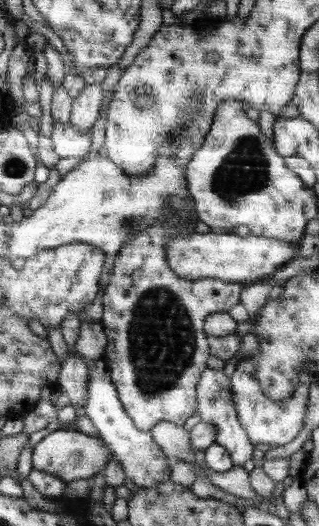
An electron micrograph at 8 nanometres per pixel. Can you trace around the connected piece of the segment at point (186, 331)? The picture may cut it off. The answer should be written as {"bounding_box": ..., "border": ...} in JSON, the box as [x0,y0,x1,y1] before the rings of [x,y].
{"bounding_box":[100,225,241,431],"border":[[[153,225],[148,231],[142,231],[140,235],[133,241],[128,241],[124,244],[124,247],[120,249],[120,252],[115,255],[114,269],[111,275],[110,283],[103,289],[104,297],[102,299],[103,315],[100,319],[104,326],[105,333],[107,333],[108,343],[105,348],[104,355],[101,359],[106,363],[108,367],[109,375],[112,382],[115,384],[119,399],[124,405],[125,413],[132,417],[132,421],[136,424],[137,429],[149,431],[155,425],[169,421],[183,426],[183,421],[191,415],[195,415],[197,411],[196,400],[196,385],[200,381],[201,375],[205,367],[207,367],[207,359],[211,357],[209,355],[209,345],[207,345],[207,333],[205,333],[204,323],[208,316],[214,313],[228,312],[231,307],[239,303],[239,291],[241,291],[241,283],[225,283],[223,280],[215,279],[202,279],[202,280],[189,280],[181,278],[171,269],[169,265],[169,258],[167,257],[166,249],[164,248],[170,241],[177,236],[186,236],[187,234],[195,232],[195,227],[185,225],[182,227],[167,227],[166,225]]]}

